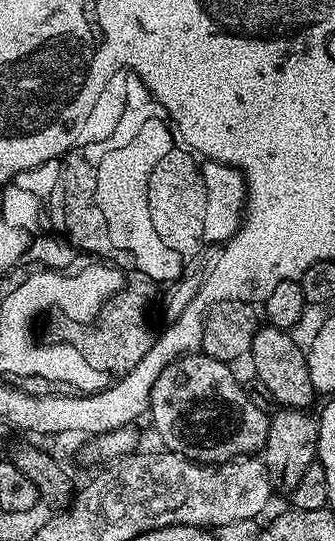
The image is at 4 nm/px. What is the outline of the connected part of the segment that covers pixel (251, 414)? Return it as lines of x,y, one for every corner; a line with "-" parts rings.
199,351
183,353
160,371
156,383
152,383
148,417
154,420
154,429
169,452
178,453
189,461
217,463
230,461
233,457
249,457
265,450
270,417
252,403
243,382
238,382
230,369
233,368
227,362
217,361

